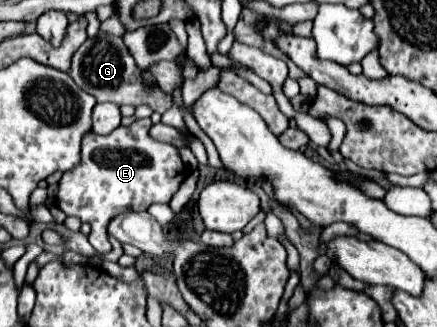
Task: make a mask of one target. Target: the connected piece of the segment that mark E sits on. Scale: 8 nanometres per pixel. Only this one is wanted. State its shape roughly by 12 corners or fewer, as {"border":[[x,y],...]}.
{"border":[[151,120],[87,132],[57,206],[111,248],[119,212],[169,202],[189,172]]}

